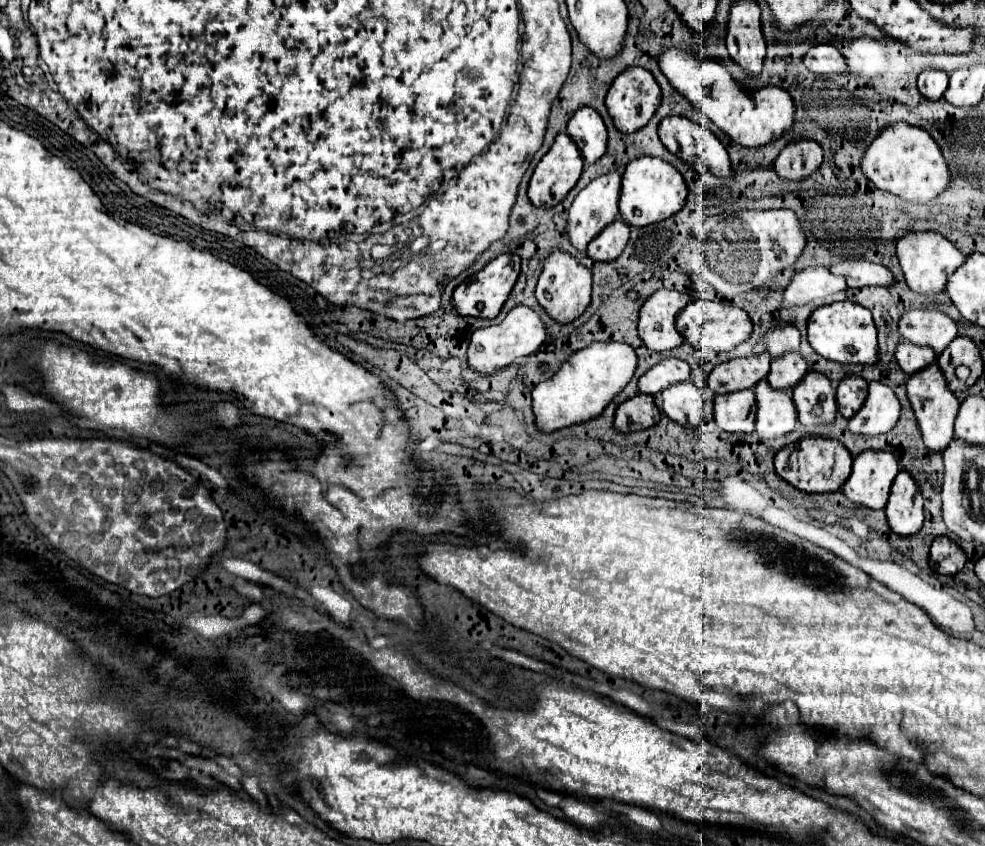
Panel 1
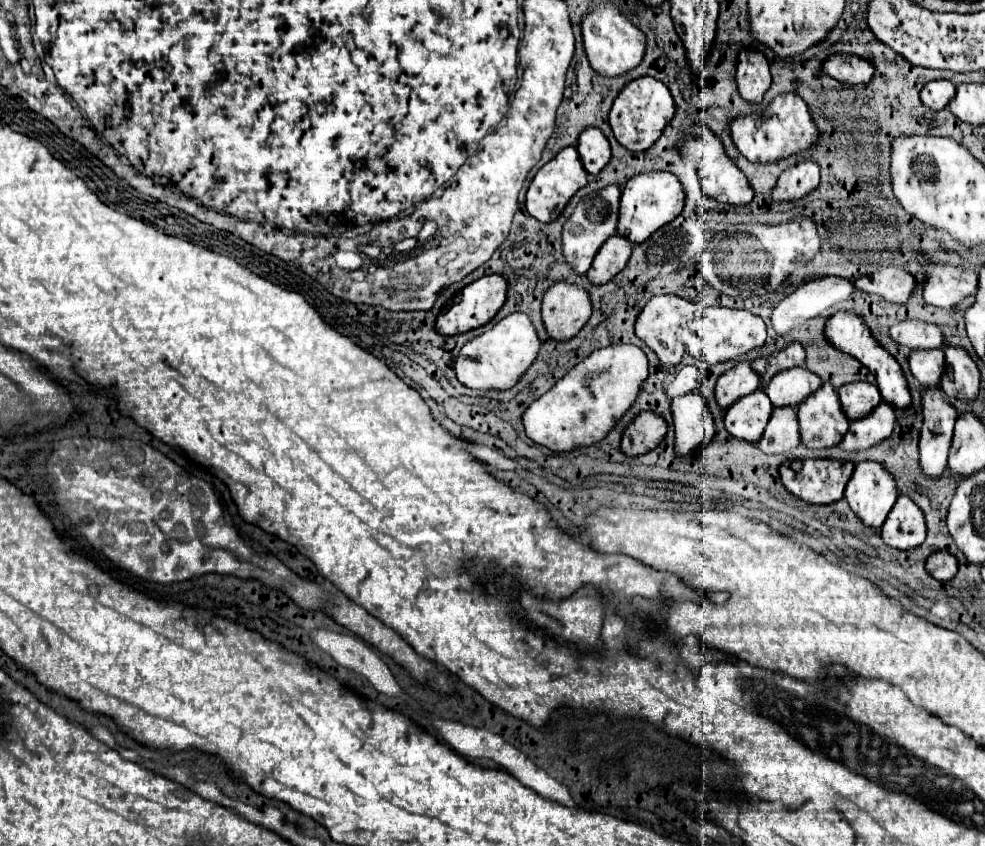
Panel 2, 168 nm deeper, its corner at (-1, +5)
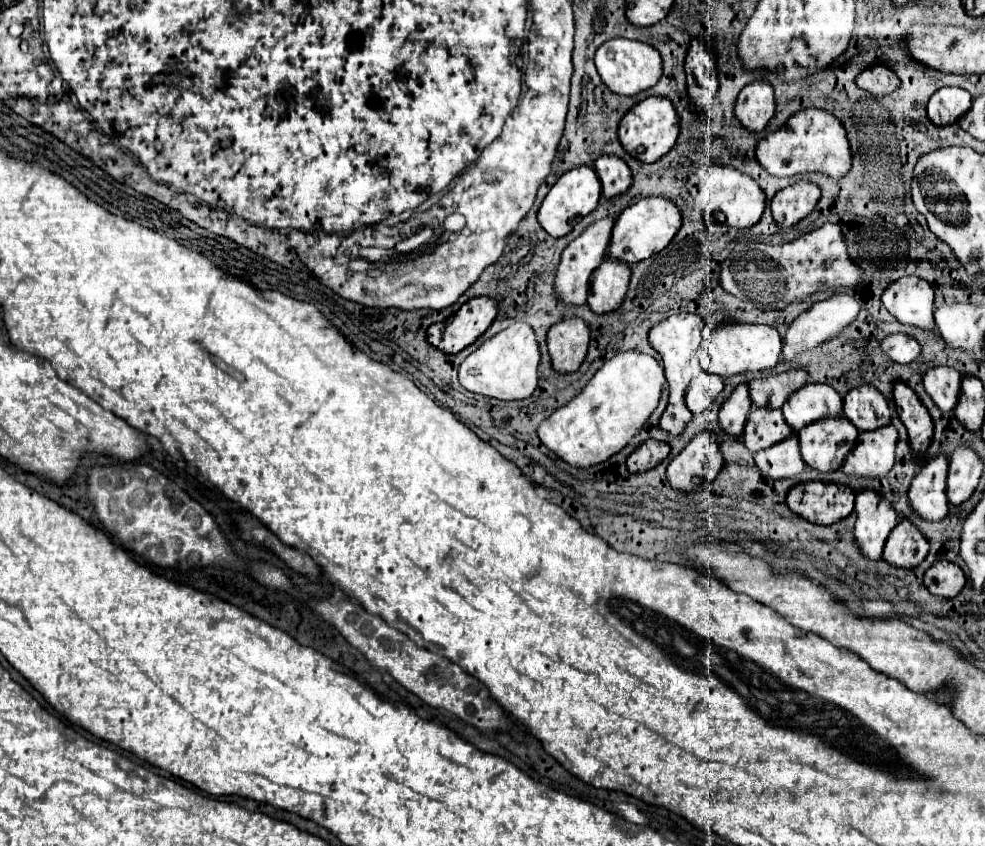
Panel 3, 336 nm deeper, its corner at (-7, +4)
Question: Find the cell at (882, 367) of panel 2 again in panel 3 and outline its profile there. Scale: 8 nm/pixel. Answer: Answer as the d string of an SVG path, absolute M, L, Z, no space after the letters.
M902 379L894 381L892 399L896 405L898 417L908 429L912 451L924 453L932 439L932 419L926 407L922 405L922 401L918 401L918 395L912 391L912 387L906 385Z

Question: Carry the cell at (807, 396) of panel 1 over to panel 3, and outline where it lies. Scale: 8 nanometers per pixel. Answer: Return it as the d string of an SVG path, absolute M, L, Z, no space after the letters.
M822 417L822 421L814 421L814 425L806 425L806 429L798 431L800 437L800 453L802 459L818 471L834 471L842 465L848 451L854 447L858 429L846 417Z

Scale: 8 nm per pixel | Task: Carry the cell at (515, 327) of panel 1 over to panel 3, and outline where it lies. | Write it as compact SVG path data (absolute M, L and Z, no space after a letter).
M516 321L508 329L486 339L476 351L472 351L462 361L458 379L466 391L502 401L516 401L526 399L534 393L538 385L538 363L540 363L540 349L534 329L530 329L530 325L524 325L522 321Z

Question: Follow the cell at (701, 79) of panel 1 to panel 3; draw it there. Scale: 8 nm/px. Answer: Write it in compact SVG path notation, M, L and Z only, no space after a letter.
M806 107L796 111L786 127L768 133L756 143L758 163L776 177L792 177L804 171L822 171L832 177L842 177L850 169L850 147L842 123L828 111L818 107Z

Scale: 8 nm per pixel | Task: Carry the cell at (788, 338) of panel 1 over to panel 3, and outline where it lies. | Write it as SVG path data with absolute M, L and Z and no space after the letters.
M790 369L784 373L758 375L748 381L750 399L756 407L782 407L788 395L808 383L806 369Z

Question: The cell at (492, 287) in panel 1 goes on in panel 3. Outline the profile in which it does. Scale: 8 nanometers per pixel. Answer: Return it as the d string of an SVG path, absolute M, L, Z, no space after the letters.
M474 297L466 301L446 323L434 323L428 329L428 341L444 353L458 353L490 327L496 313L498 303L492 297Z

